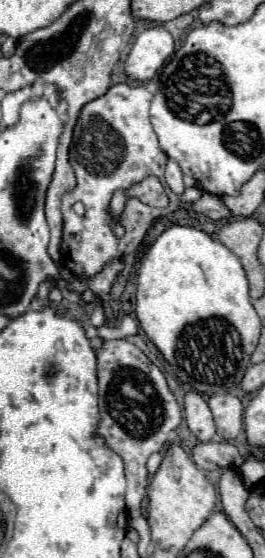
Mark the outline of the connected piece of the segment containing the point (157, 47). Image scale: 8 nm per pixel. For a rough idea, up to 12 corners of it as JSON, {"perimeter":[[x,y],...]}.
{"perimeter":[[163,26],[137,34],[123,74],[151,80],[173,52]]}

